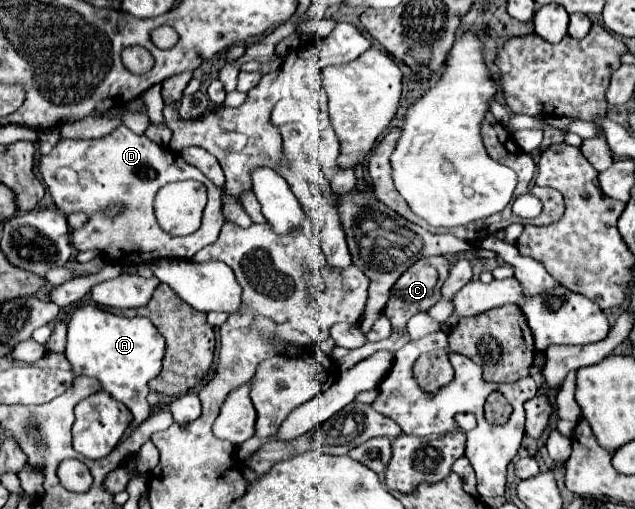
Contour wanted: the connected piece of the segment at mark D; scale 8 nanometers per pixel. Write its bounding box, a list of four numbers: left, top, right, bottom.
[39,125,225,265]

